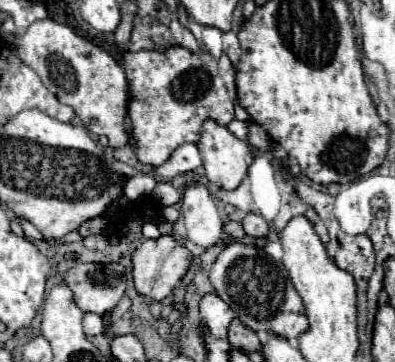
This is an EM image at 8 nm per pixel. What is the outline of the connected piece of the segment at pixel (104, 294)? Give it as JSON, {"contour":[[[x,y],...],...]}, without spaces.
{"contour":[[[83,263],[67,271],[65,283],[71,287],[79,309],[105,315],[123,297],[127,271],[121,263]]]}

